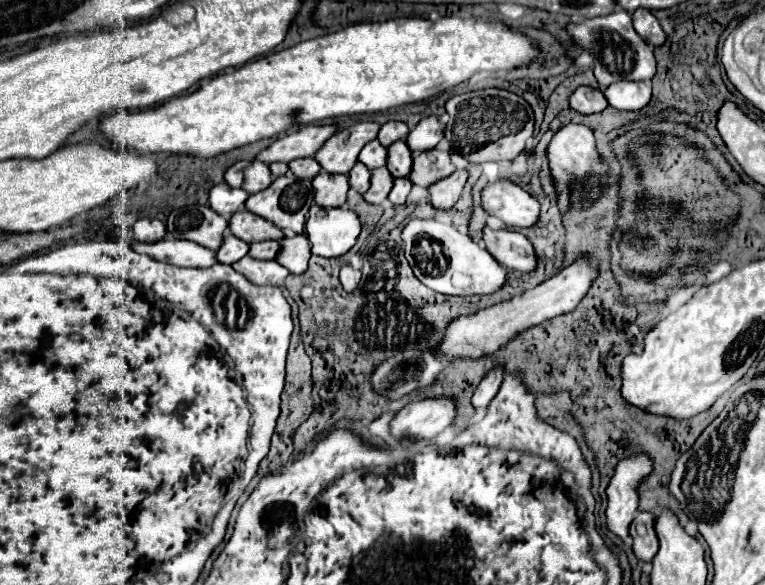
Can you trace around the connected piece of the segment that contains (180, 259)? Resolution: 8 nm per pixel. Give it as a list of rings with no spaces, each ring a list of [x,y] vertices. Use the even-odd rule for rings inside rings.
[[[168,237],[164,241],[158,241],[156,245],[140,245],[138,241],[134,241],[132,245],[134,249],[138,249],[138,253],[148,253],[150,257],[156,257],[156,261],[172,263],[178,267],[212,267],[218,263],[214,251],[184,239]]]

